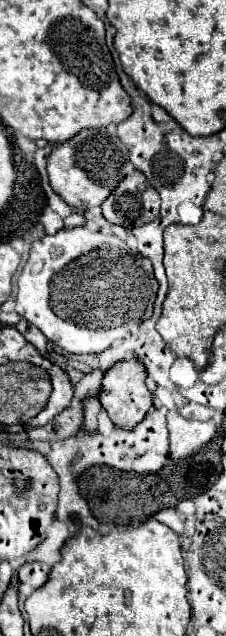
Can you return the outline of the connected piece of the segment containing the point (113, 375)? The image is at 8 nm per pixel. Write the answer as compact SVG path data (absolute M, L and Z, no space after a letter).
M129 359L129 361L119 361L115 363L103 377L103 387L99 393L99 401L103 405L103 409L107 411L109 419L121 427L121 429L133 429L137 423L141 423L149 411L149 407L153 405L153 397L151 391L145 385L145 367L137 361L137 359Z

